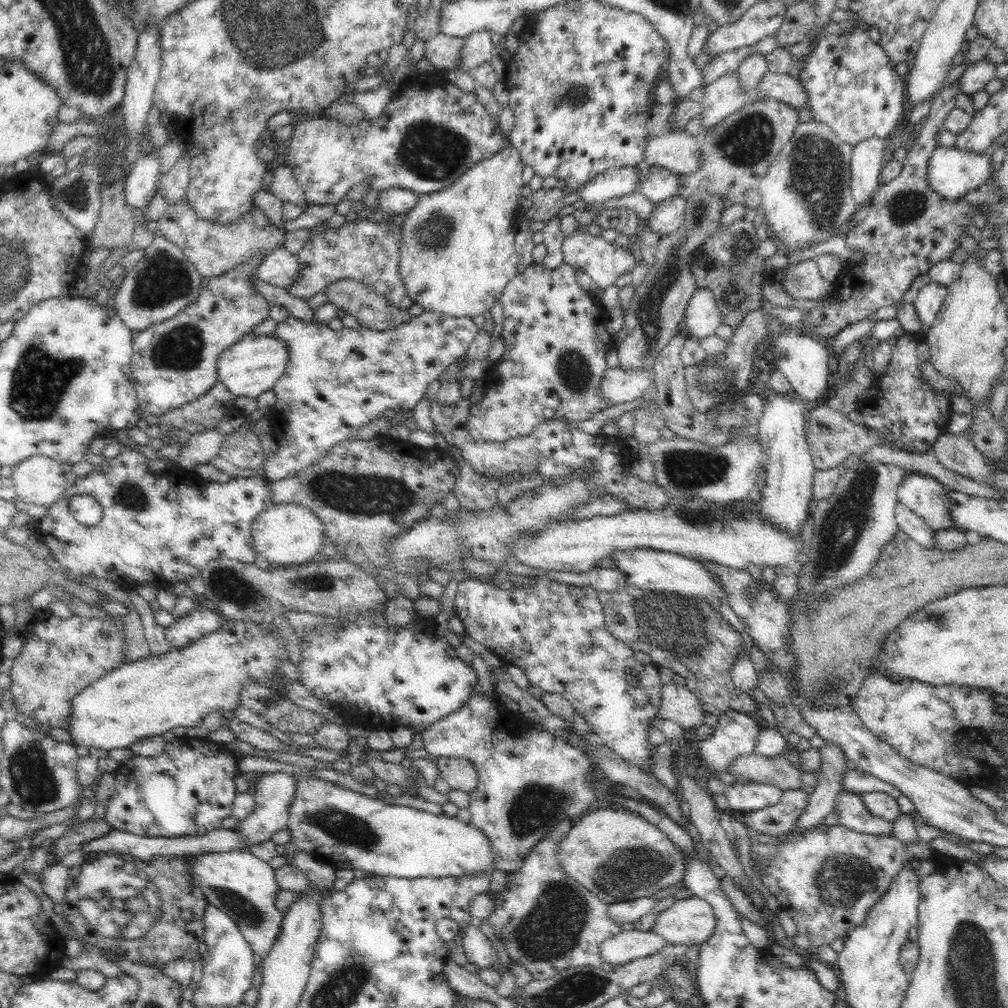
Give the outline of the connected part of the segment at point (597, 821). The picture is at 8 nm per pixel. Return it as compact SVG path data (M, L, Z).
M597 805L572 823L572 828L558 844L558 861L568 877L578 881L604 902L612 904L634 898L652 897L659 890L680 883L683 879L687 854L678 850L665 832L638 813L624 808L614 809L610 806Z

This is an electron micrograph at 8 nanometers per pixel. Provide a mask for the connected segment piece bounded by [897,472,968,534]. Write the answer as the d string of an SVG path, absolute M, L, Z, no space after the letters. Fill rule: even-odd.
M909 472L900 484L897 499L934 531L956 529L965 534L968 532L962 531L952 523L948 489L932 477Z

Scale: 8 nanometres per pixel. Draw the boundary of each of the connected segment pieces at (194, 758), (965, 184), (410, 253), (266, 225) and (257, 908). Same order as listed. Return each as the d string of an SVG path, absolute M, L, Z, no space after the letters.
M188 735L175 737L168 742L164 752L156 755L154 758L134 755L129 760L123 760L123 762L118 763L114 771L116 781L116 786L114 786L115 792L103 803L106 806L105 817L103 819L113 829L131 832L138 836L202 836L202 834L206 834L206 832L210 832L214 828L220 828L222 820L232 814L232 802L237 795L236 784L232 778L239 775L238 761L236 755L220 743L200 737L189 737Z
M938 145L928 159L927 181L931 190L935 190L942 198L954 200L961 198L970 190L976 190L983 182L988 182L995 176L990 165L991 151L976 154L969 150L958 150L955 146L942 147Z
M512 146L506 147L490 159L465 170L449 187L429 195L419 195L414 208L407 211L400 225L399 274L413 304L418 304L424 311L454 318L472 318L494 306L508 282L518 275L515 236L524 167L520 153Z
M186 196L167 208L157 220L157 228L166 239L183 250L198 273L208 280L224 275L238 265L250 261L254 254L266 254L282 247L285 239L284 231L271 224L260 208L254 207L236 219L236 222L224 225L198 217L194 209L188 205Z
M231 850L225 853L200 853L191 860L189 878L195 886L200 888L202 894L207 898L209 904L224 911L236 922L245 940L250 943L250 947L255 955L255 968L262 965L268 952L272 950L272 943L276 942L277 934L281 931L283 914L285 911L278 910L274 901L278 891L281 889L276 882L274 869L267 862L258 859L249 850Z

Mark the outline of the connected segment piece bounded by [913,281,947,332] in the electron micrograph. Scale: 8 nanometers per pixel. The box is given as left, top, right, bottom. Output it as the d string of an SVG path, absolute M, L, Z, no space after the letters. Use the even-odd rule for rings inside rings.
M932 281L919 290L913 305L922 323L922 332L927 332L934 324L946 295L947 287Z

